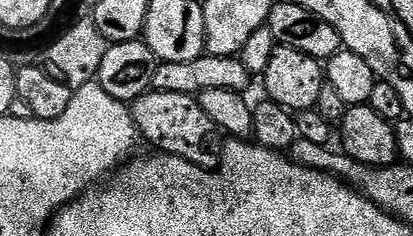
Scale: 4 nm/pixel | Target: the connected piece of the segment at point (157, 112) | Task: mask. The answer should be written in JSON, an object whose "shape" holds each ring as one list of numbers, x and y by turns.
{"shape":[[149,89,145,95,139,95,130,104,130,110,136,130,148,143,153,143,166,155,177,155,180,159,190,161,196,167,203,167,209,170,217,170,220,164,220,145,216,143,220,133,202,113,202,105,199,98,186,93,162,93]]}

